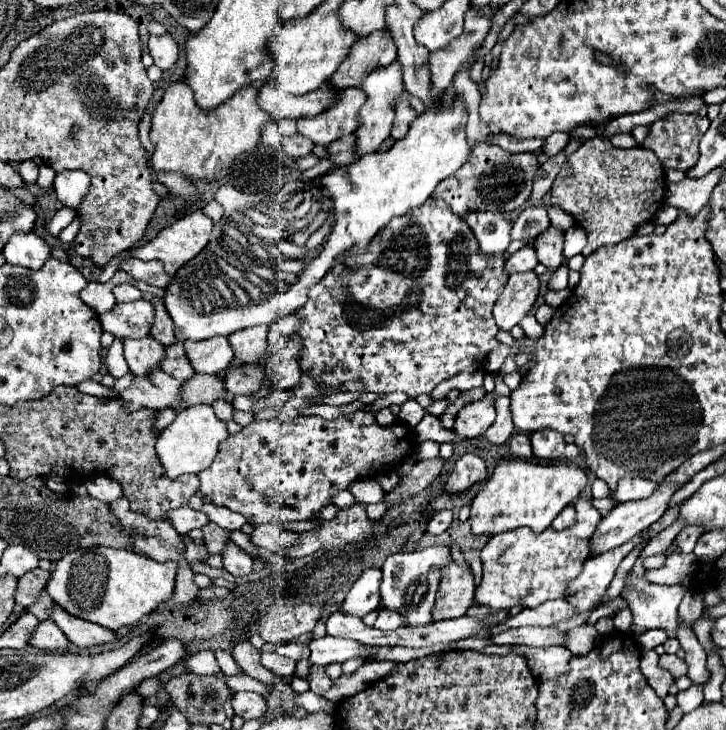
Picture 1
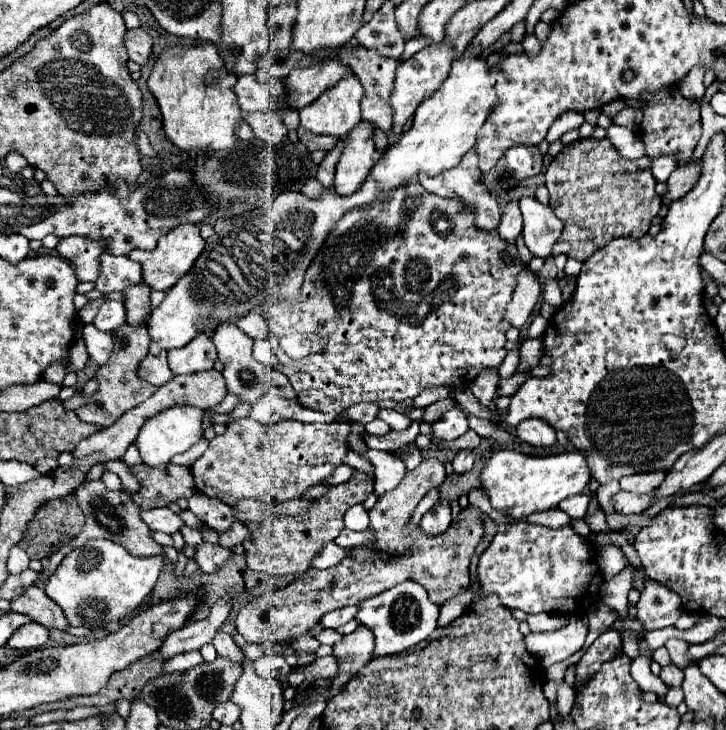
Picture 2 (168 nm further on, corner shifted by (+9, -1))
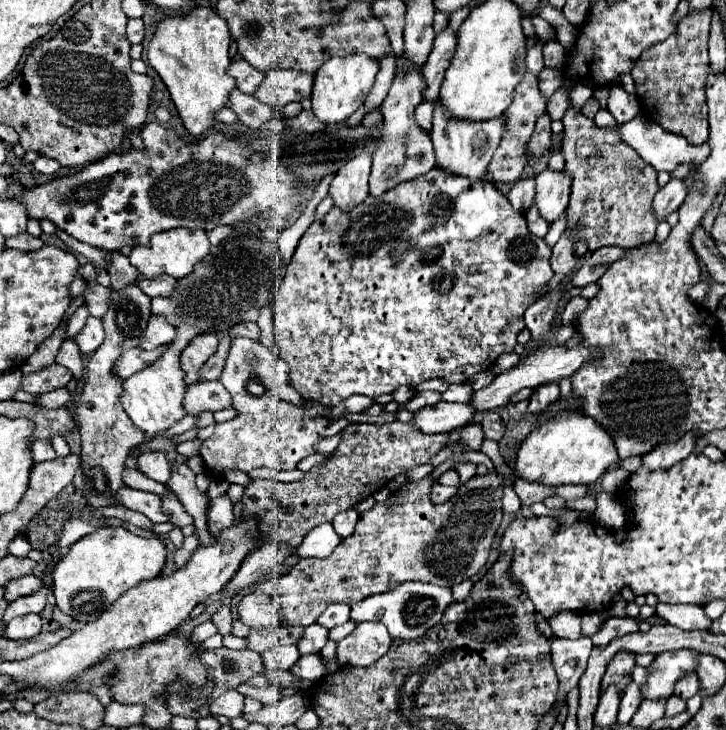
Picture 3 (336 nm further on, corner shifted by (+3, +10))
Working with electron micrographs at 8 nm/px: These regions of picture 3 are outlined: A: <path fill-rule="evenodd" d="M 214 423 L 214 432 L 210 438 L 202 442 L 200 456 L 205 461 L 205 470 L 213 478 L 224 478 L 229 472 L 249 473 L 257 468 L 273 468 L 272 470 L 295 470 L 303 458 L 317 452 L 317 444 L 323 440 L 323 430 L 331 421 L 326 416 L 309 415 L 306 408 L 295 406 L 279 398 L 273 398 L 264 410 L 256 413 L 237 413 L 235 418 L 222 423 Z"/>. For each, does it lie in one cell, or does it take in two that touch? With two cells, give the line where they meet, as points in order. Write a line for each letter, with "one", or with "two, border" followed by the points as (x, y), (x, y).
A: one

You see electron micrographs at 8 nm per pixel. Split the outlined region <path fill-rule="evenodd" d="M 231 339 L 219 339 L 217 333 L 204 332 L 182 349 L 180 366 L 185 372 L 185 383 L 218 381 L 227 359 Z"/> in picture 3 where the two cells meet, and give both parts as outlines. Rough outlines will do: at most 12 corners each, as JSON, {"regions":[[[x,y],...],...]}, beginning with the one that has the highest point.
{"regions":[[[204,332],[182,349],[180,366],[188,385],[216,352],[217,333]],[[231,339],[219,347],[198,371],[200,381],[218,381]]]}

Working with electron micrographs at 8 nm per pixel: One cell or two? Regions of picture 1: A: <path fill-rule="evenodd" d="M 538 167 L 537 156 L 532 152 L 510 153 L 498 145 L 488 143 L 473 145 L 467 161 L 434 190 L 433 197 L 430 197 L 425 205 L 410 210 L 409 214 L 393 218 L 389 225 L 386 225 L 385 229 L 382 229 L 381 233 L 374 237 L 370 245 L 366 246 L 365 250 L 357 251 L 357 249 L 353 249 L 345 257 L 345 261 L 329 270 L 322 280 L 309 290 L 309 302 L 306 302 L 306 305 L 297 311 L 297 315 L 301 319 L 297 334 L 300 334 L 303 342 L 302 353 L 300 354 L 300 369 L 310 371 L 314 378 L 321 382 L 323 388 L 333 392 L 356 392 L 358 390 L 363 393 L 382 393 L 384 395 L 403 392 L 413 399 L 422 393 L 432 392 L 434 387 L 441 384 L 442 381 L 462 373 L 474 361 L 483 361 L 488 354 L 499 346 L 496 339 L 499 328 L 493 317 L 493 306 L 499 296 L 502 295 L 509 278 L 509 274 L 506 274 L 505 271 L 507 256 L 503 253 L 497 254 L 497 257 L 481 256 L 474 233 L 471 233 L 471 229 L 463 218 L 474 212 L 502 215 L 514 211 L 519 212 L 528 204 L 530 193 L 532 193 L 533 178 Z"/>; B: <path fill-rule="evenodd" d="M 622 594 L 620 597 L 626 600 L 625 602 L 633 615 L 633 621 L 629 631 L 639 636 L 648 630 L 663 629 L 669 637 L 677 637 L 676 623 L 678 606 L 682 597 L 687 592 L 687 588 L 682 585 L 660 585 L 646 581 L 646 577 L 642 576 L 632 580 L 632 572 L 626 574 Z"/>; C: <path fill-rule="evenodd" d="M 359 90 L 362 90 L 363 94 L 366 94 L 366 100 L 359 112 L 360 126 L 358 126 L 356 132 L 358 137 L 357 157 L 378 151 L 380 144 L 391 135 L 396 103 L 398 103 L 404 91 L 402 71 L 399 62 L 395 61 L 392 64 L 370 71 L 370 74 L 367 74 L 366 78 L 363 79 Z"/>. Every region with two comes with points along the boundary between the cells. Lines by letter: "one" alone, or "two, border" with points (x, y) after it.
A: two, border (432, 198), (442, 200), (462, 219)
B: one
C: one

